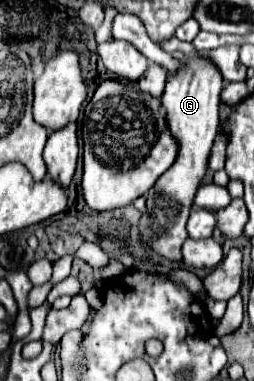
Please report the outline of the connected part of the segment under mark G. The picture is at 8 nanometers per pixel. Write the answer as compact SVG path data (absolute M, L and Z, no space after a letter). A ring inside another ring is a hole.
M192 55L186 61L186 71L178 75L170 75L162 93L162 105L166 107L166 119L172 135L176 137L180 149L174 161L174 167L154 183L148 193L146 213L140 219L140 239L150 245L156 253L182 261L182 243L188 237L186 221L192 207L192 199L200 185L200 179L206 173L210 147L214 137L220 131L220 93L224 89L224 79L218 67L210 63L206 57Z

